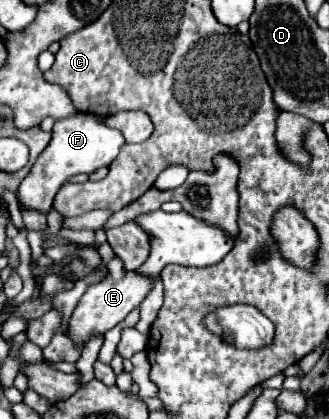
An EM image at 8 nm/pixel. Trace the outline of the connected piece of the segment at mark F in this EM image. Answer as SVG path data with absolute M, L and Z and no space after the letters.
M76 113L70 119L56 121L48 147L40 153L34 167L30 169L30 173L26 175L26 179L22 179L22 183L18 187L18 195L20 195L18 203L28 209L48 213L52 207L52 199L58 193L64 179L68 179L76 173L92 173L100 167L108 167L112 163L112 159L118 155L122 143L124 143L122 133L100 123L96 119L96 115Z

